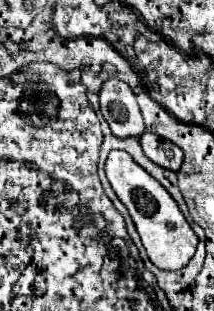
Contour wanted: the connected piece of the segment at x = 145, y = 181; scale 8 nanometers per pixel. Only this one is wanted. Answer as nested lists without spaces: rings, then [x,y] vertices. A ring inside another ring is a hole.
[[[110,151],[106,159],[106,177],[118,199],[126,205],[150,261],[164,271],[178,271],[186,267],[196,251],[198,237],[180,213],[172,195],[124,151]]]

